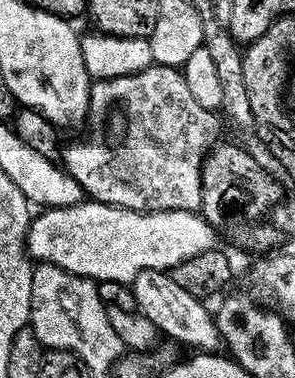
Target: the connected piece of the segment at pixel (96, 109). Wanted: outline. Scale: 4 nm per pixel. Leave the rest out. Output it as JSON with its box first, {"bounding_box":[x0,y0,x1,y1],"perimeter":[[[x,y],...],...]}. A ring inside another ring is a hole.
{"bounding_box":[60,65,223,213],"perimeter":[[[151,65],[145,67],[143,71],[137,71],[124,77],[112,77],[91,82],[90,108],[85,121],[86,139],[78,139],[75,143],[68,144],[67,147],[65,144],[60,155],[60,163],[64,170],[81,185],[83,192],[91,200],[133,211],[184,210],[198,213],[202,209],[202,162],[219,142],[218,134],[222,131],[221,122],[223,123],[223,120],[215,112],[204,109],[204,105],[196,105],[196,97],[192,97],[192,92],[188,89],[188,81],[183,77],[179,68]]]}

